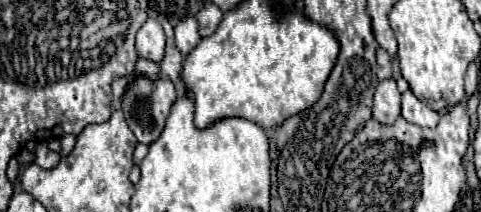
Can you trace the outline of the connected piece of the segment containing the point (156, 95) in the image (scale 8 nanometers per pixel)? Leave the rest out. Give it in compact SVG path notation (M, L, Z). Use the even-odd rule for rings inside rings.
M140 76L128 86L122 110L138 142L152 144L162 134L176 98L174 84L164 78L148 80Z

